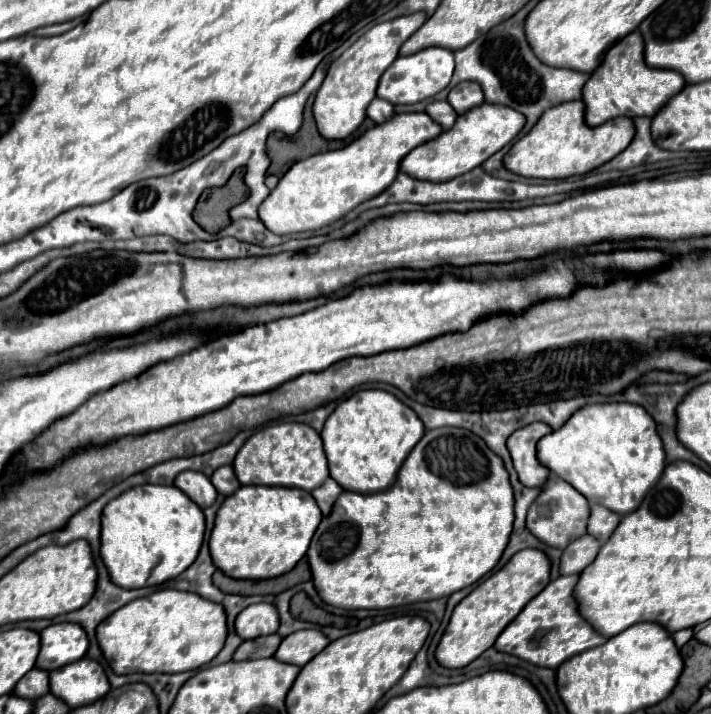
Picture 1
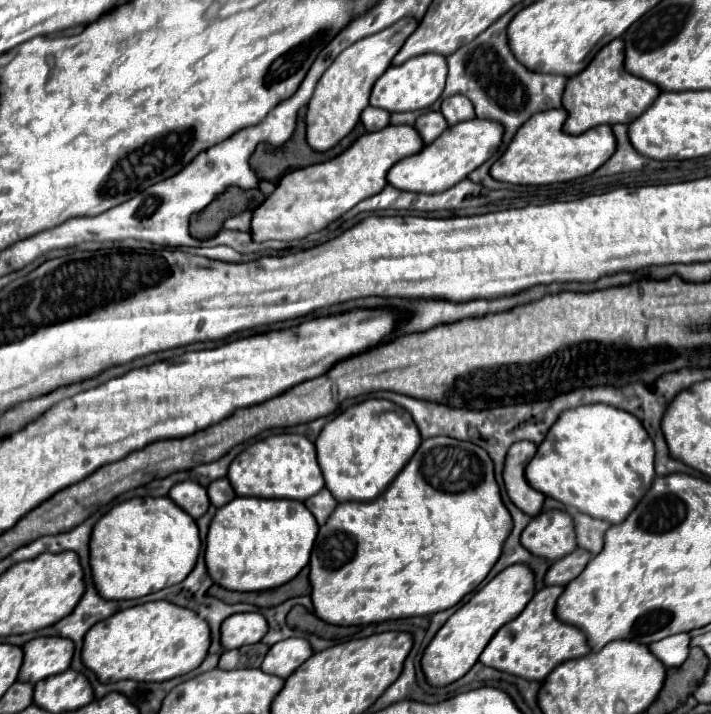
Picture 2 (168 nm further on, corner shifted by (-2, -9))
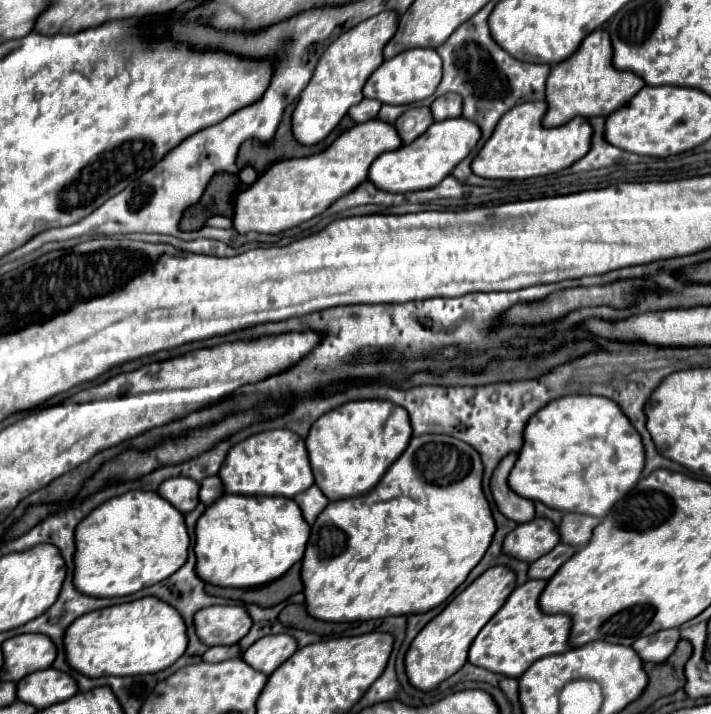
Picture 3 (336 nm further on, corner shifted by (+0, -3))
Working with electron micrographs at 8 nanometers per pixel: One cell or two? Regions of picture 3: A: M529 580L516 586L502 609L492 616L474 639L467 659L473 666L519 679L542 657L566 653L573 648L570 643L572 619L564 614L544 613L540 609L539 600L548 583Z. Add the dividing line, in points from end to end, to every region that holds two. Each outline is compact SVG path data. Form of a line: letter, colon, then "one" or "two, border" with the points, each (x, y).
A: one

